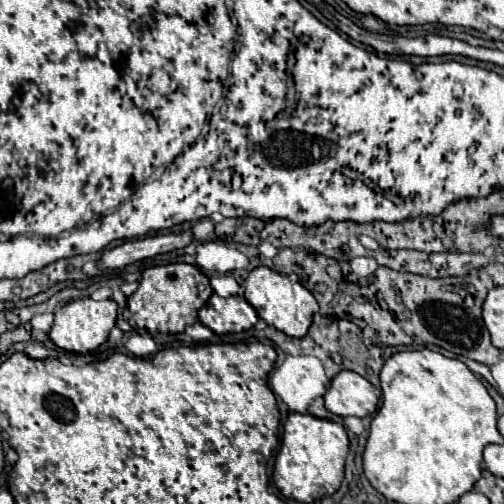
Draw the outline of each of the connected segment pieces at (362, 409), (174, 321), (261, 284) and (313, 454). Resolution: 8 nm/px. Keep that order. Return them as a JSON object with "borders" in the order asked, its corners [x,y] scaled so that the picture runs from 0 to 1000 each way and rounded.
{"borders":[[[[681,734],[657,754],[645,790],[645,810],[669,825],[732,825],[748,813],[752,786],[732,754],[708,738]]],[[[347,520],[347,524],[292,532],[280,544],[276,571],[252,591],[252,611],[272,651],[288,651],[300,663],[308,659],[351,663],[363,659],[367,647],[391,639],[391,619],[415,595],[419,583],[423,571],[415,563],[415,552],[391,528]]],[[[514,528],[494,540],[494,548],[482,560],[482,571],[486,571],[490,599],[498,599],[498,607],[506,607],[506,615],[514,615],[514,631],[522,631],[534,647],[558,655],[562,663],[569,663],[577,671],[601,671],[609,663],[609,655],[617,647],[617,631],[633,607],[629,607],[621,583],[605,567],[597,567],[587,544],[554,544],[538,532]]],[[[573,821],[542,929],[542,956],[562,984],[589,996],[625,996],[641,984],[657,984],[677,964],[688,897],[692,869],[677,841],[617,821]]]]}

